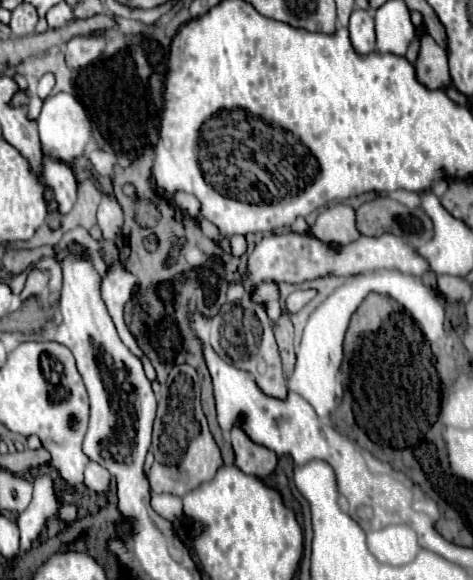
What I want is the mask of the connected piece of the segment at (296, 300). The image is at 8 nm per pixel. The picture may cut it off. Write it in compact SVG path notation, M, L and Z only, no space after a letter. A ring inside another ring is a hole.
M308 288L308 290L296 290L292 292L288 298L286 298L286 304L284 304L284 316L288 314L296 314L300 312L312 298L316 296L316 290L314 288Z

